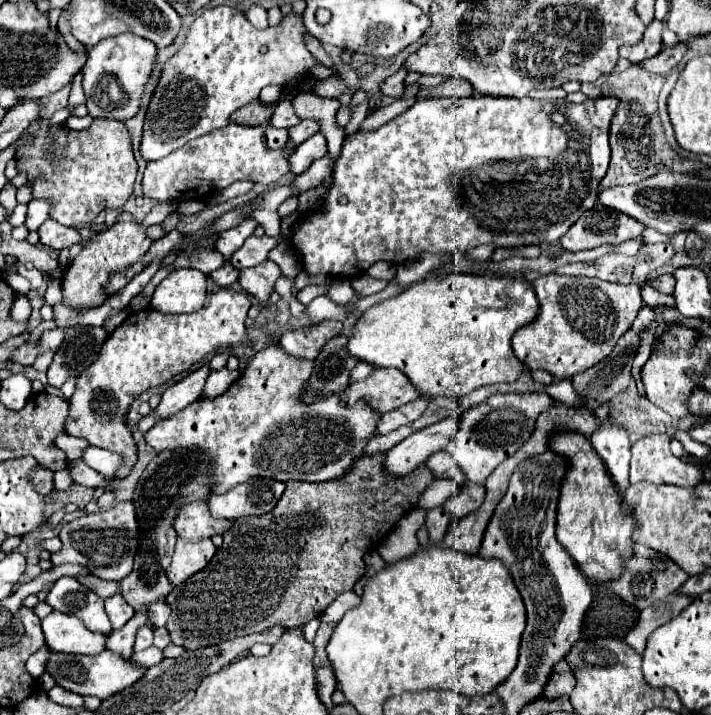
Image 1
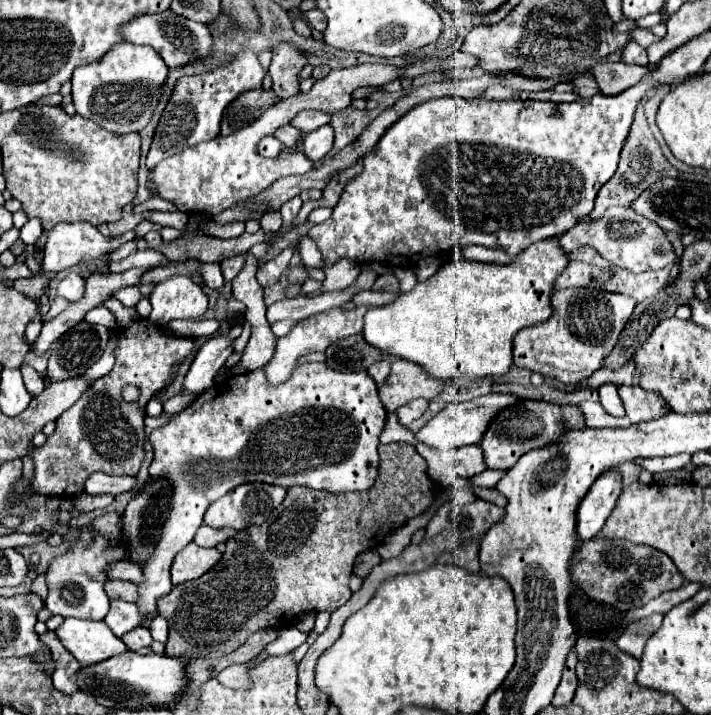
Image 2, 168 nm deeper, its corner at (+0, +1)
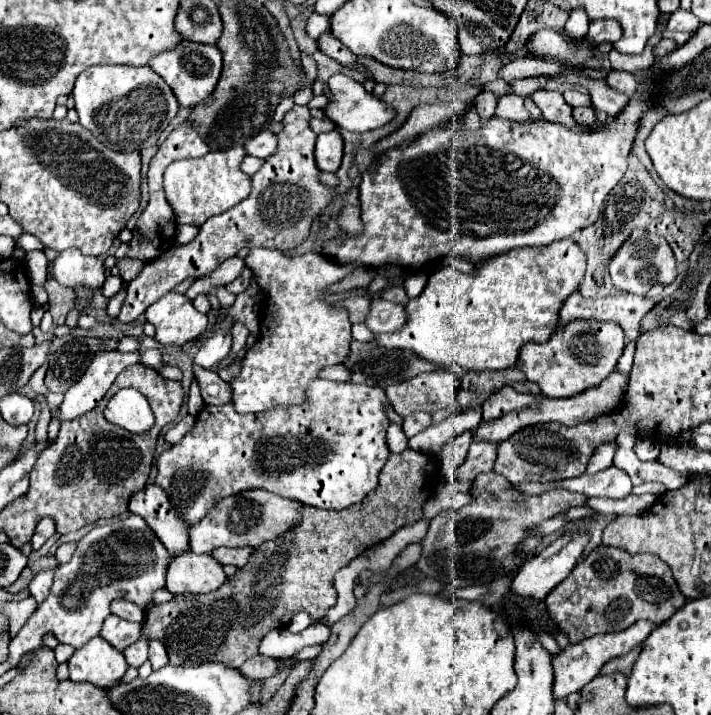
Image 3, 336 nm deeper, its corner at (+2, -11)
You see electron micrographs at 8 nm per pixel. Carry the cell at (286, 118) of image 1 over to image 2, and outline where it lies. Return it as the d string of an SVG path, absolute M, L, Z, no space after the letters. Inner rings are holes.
M304 110L296 116L296 120L292 120L292 126L300 128L302 132L312 132L324 124L328 124L332 118L330 112L320 112L320 110Z

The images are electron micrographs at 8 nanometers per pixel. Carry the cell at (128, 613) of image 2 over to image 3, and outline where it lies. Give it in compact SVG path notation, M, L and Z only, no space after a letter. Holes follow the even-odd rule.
M110 614L104 620L100 636L104 640L108 640L116 650L122 652L124 648L128 648L130 644L134 644L140 638L140 632L142 632L142 624L128 622L128 620L122 620L122 618Z

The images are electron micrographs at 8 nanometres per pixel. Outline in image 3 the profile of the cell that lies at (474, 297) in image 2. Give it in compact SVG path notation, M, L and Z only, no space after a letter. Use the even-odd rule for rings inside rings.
M570 238L552 242L538 248L520 248L482 264L476 264L478 272L474 276L462 274L456 268L444 268L430 276L424 292L406 304L406 324L398 332L374 334L372 342L390 350L410 350L418 358L438 366L438 368L462 368L468 372L486 370L506 370L514 368L518 350L524 342L546 342L554 328L558 326L558 310L566 296L578 290L584 280L586 256Z

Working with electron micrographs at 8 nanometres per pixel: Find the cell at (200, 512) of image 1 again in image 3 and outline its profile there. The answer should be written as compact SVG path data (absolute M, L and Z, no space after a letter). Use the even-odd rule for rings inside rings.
M216 548L212 552L214 560L218 560L220 564L234 564L234 566L244 566L250 554L252 554L250 548Z

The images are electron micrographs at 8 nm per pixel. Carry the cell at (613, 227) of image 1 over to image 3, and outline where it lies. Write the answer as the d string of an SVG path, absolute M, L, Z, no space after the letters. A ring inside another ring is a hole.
M634 228L634 232L624 240L618 252L610 258L608 270L614 286L632 294L646 294L658 282L670 284L678 274L674 252L670 252L668 242L662 236L650 234L648 230L642 230L642 228Z

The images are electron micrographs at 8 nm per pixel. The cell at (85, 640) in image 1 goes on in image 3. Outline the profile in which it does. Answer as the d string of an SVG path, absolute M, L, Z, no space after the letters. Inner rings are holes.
M94 636L82 648L74 650L68 660L68 668L72 682L90 682L106 688L124 676L128 664L120 650L110 646L104 638Z

